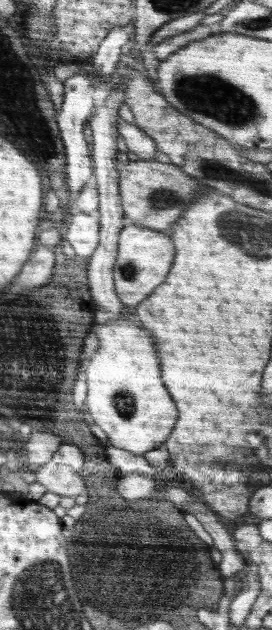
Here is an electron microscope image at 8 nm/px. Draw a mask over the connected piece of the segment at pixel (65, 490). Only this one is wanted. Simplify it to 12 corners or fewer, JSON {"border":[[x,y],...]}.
{"border":[[52,460],[34,470],[47,492],[77,497],[82,473]]}

